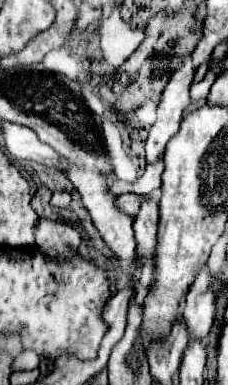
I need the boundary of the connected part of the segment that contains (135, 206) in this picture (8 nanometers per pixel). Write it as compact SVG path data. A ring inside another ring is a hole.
M124 193L124 195L120 195L120 201L116 201L116 203L126 213L130 213L132 217L136 217L138 215L138 209L140 209L140 205L142 205L144 199L148 199L148 197L142 197L142 195L136 195L136 193Z

